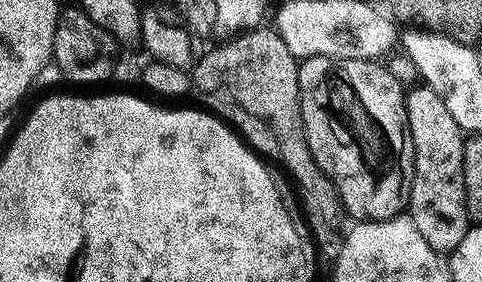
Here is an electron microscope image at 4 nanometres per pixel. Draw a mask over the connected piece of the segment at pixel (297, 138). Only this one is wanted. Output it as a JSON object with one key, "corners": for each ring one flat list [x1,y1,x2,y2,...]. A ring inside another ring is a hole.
{"corners":[[258,26,226,40,229,40,226,44,211,49,202,60,200,57,194,63,191,69,192,87,213,88,216,84,222,84,243,111,250,112,263,123,269,124,277,139,281,160,285,163,284,171,299,189,299,204,302,209,305,207,303,215,308,231,313,231,313,240,323,251,336,253,343,239,342,233,337,233,337,219,343,216,343,209,332,182,325,177,323,170,319,170,307,146,299,94,298,57,287,50,276,31,269,29,268,32,265,26]]}

